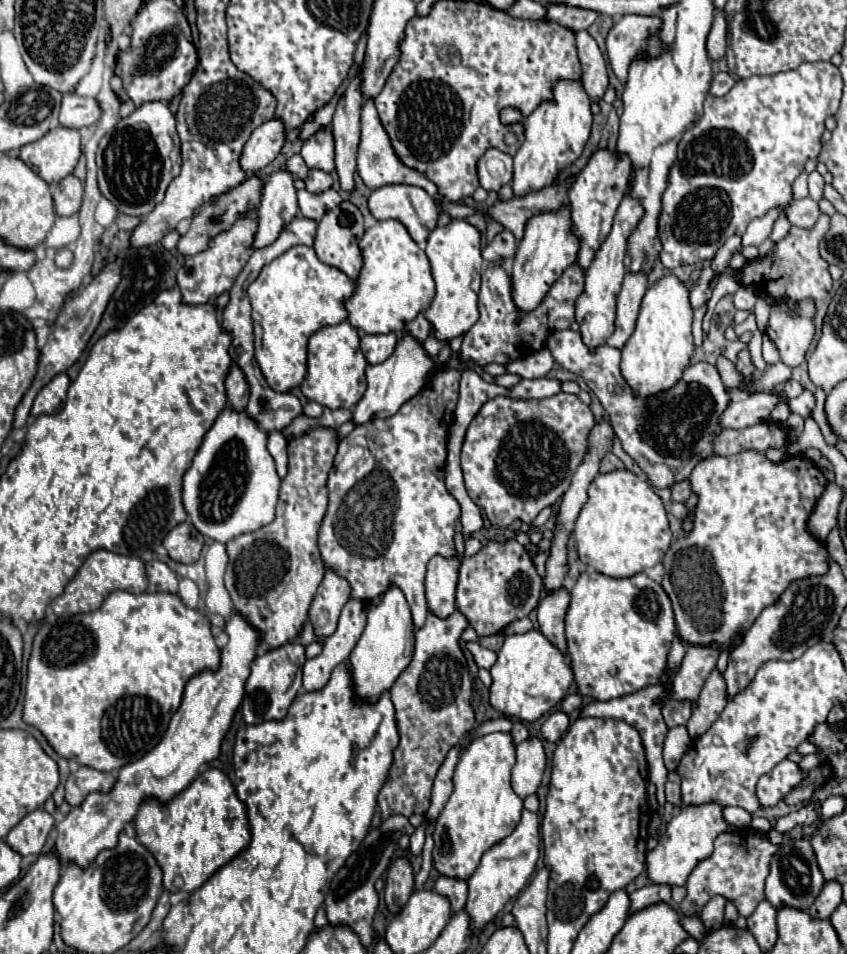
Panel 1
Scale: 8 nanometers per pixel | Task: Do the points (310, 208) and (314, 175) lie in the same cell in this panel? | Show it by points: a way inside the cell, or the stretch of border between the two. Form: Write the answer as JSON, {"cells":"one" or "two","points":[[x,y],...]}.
{"cells":"two","points":[[306,188],[308,191],[310,191],[310,193],[322,193],[322,191],[325,191],[326,189],[333,188]]}

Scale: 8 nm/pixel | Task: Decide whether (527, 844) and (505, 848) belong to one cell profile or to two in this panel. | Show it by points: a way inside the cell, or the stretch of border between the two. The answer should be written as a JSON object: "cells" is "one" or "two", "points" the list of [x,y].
{"cells":"one","points":[[516,846]]}

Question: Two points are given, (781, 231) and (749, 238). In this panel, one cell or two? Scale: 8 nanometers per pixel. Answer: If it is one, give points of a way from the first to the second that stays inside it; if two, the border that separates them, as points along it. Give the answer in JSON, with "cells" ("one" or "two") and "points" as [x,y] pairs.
{"cells":"two","points":[[770,238],[775,222],[779,220],[780,217],[787,216]]}

